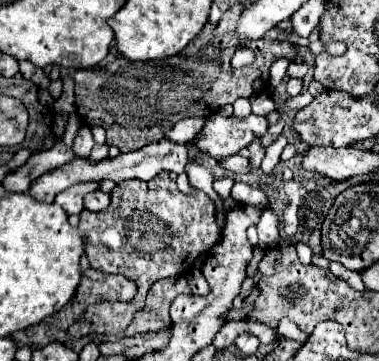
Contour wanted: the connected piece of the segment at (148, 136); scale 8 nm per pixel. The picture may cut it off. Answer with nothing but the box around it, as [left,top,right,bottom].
[75,19,297,153]

